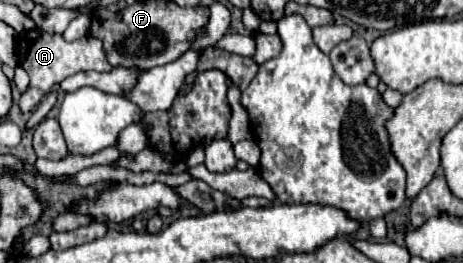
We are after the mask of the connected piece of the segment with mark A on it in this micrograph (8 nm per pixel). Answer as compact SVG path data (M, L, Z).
M33 29L21 37L19 47L21 47L21 65L31 77L27 91L23 91L23 95L19 99L19 107L23 113L31 111L45 97L45 93L49 89L59 85L59 81L67 79L69 75L75 75L79 71L111 71L113 69L109 65L109 61L105 59L101 41L91 37L91 35L85 35L73 43L67 43L63 39L63 35L57 35L57 33L49 35L49 33L43 33L39 29Z

